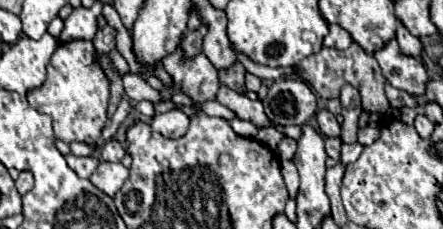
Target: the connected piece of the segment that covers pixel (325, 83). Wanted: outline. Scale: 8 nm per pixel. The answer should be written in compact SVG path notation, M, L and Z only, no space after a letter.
M352 43L348 49L344 51L338 51L338 49L328 49L328 47L322 47L320 53L316 53L314 57L310 59L304 59L300 61L296 67L294 67L294 75L296 77L302 77L314 91L318 91L318 95L322 99L332 99L332 97L340 97L340 89L342 85L350 83L352 87L356 87L360 91L360 97L362 97L362 109L364 111L378 111L378 113L384 113L390 103L386 99L386 93L384 93L384 75L376 63L376 59L372 55L366 55L356 43Z

